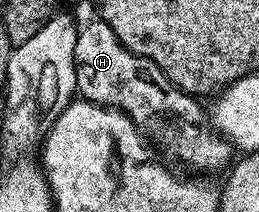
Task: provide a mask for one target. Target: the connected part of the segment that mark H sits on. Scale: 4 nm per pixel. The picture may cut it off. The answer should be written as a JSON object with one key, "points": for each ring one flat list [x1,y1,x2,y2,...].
{"points":[[99,20,81,25,76,32,74,44,74,64,76,65,76,89,79,97,85,102,93,102,99,106,111,106,113,110,120,110,128,115,138,128,146,129,150,126,156,128,158,138,156,144,172,158,177,158,184,166,189,166,189,171,200,176,212,176,215,170,223,171,233,161,234,150,227,138,221,138,211,125,204,126,200,121,205,121,206,114,200,111,200,106,195,97,172,85,170,79,148,58,130,52,120,43,118,36,108,24]]}

